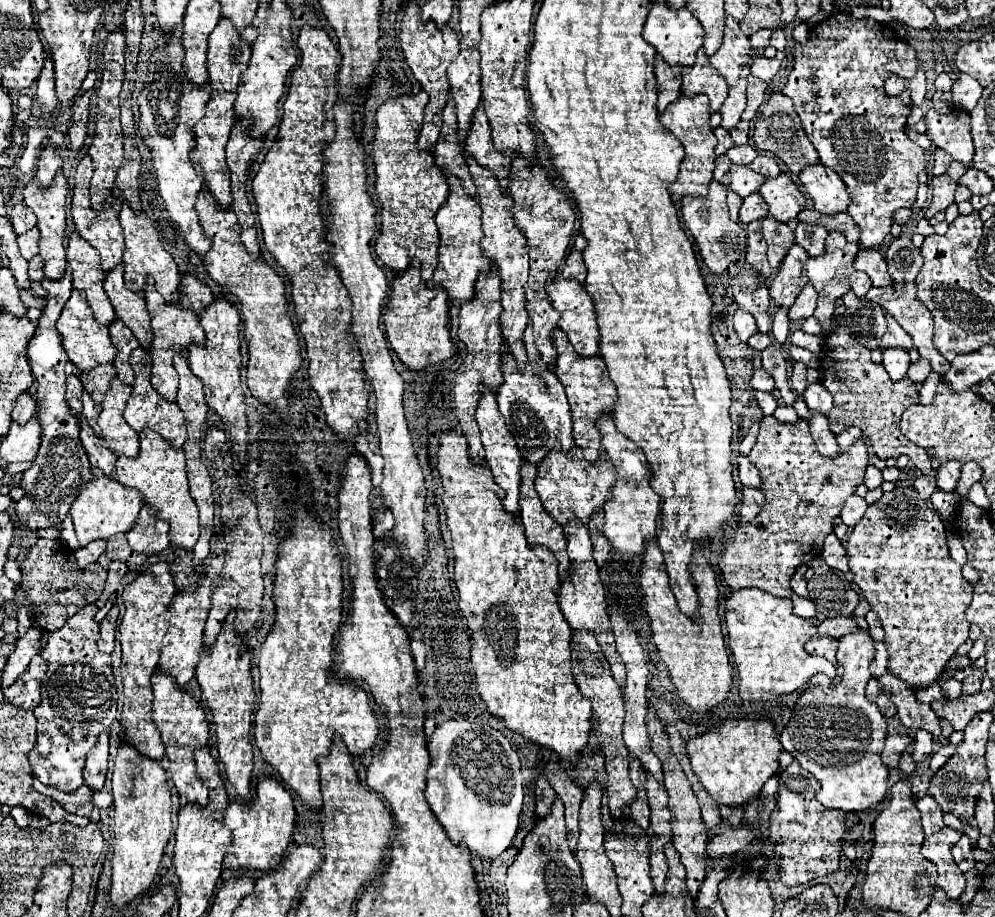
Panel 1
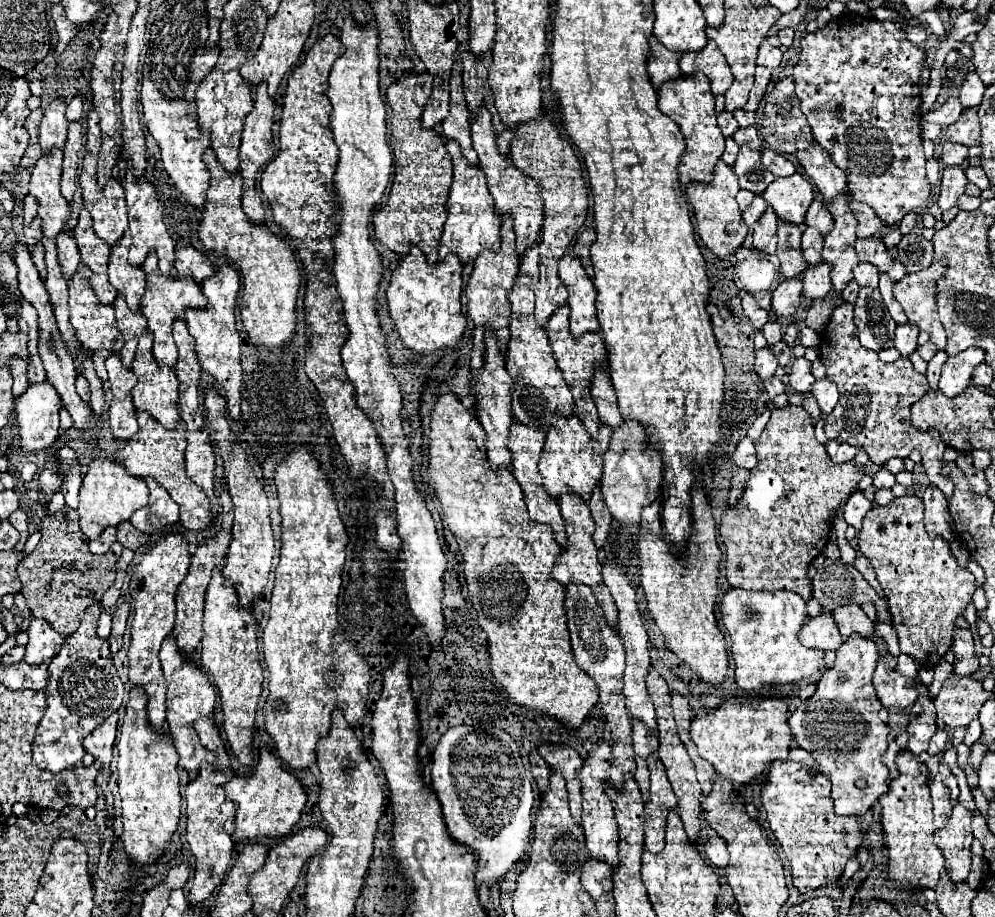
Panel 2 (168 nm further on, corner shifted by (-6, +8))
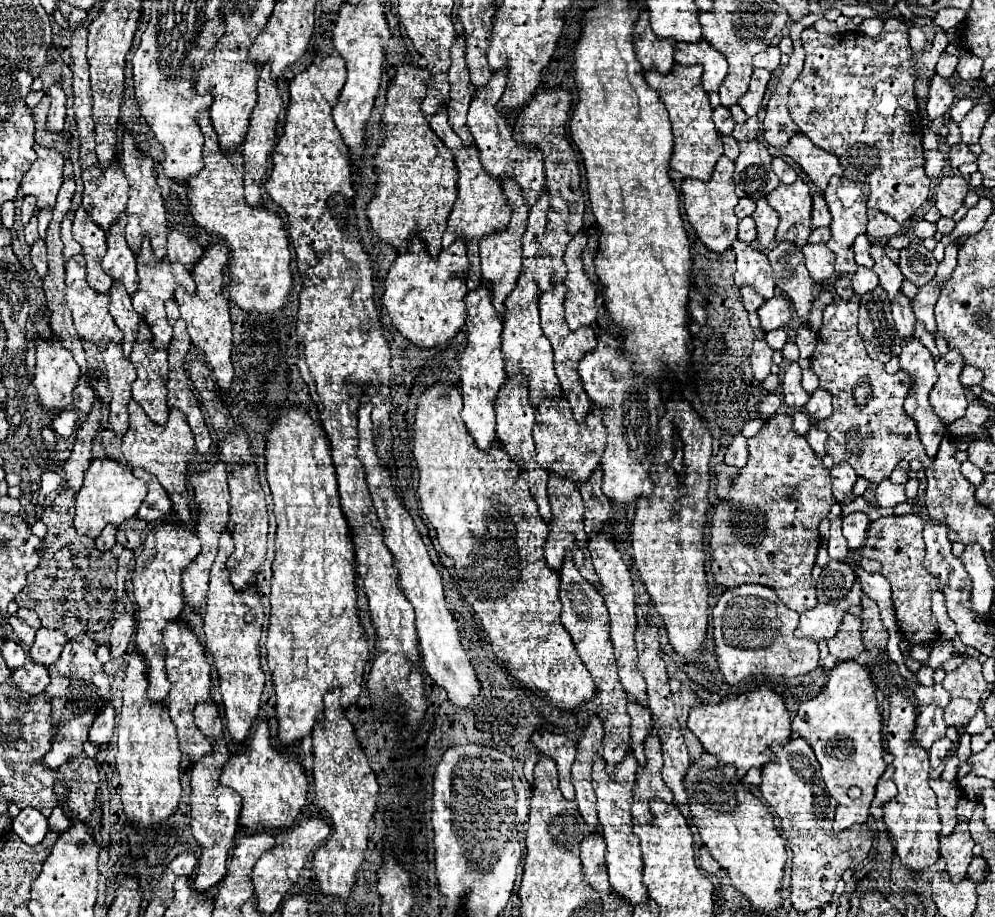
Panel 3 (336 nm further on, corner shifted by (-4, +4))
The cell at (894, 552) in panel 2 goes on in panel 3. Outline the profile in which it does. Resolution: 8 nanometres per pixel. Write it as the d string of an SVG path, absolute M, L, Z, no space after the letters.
M908 513L902 517L890 515L890 517L880 517L870 523L864 547L862 547L862 557L874 559L882 565L882 575L888 579L892 585L892 601L896 609L896 621L898 629L904 641L908 645L926 645L932 647L940 639L940 625L932 617L930 611L930 599L932 593L938 591L940 581L932 573L926 571L924 567L924 539L922 539L922 529L924 521L916 513Z

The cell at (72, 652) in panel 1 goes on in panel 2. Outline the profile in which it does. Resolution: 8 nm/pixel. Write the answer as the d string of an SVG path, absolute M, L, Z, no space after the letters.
M98 603L90 605L82 617L78 631L66 637L60 653L48 665L50 677L44 691L48 705L38 725L38 735L32 743L32 751L36 765L54 773L72 769L78 761L82 761L84 737L92 733L100 725L100 721L116 713L124 699L124 685L114 669L108 641L96 635L100 613L102 607Z

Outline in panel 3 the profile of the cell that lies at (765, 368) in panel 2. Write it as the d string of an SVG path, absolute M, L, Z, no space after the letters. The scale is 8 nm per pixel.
M756 339L754 341L754 349L752 349L752 371L754 371L754 377L758 381L764 381L770 375L770 367L772 367L772 349L766 345L764 339Z

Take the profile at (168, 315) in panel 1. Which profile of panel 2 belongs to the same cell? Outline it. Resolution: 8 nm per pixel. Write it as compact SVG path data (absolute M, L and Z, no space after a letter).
M148 253L142 271L146 273L146 291L144 297L140 299L140 311L148 319L148 329L154 333L154 357L160 365L176 365L178 359L178 349L172 341L172 321L174 319L184 319L186 309L204 309L206 307L206 297L200 289L200 285L190 279L190 277L170 277L164 275L158 269L158 259L154 253Z

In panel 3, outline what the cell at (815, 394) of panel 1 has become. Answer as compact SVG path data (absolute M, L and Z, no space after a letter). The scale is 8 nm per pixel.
M816 389L812 393L810 403L804 407L804 411L810 413L810 415L814 415L812 419L816 419L816 421L830 417L830 413L832 413L832 395L830 395L830 391Z

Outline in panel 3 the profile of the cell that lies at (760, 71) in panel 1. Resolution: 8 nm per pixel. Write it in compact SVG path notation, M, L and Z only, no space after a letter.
M768 47L754 55L754 67L762 67L768 71L774 71L780 65L780 49L778 47Z

